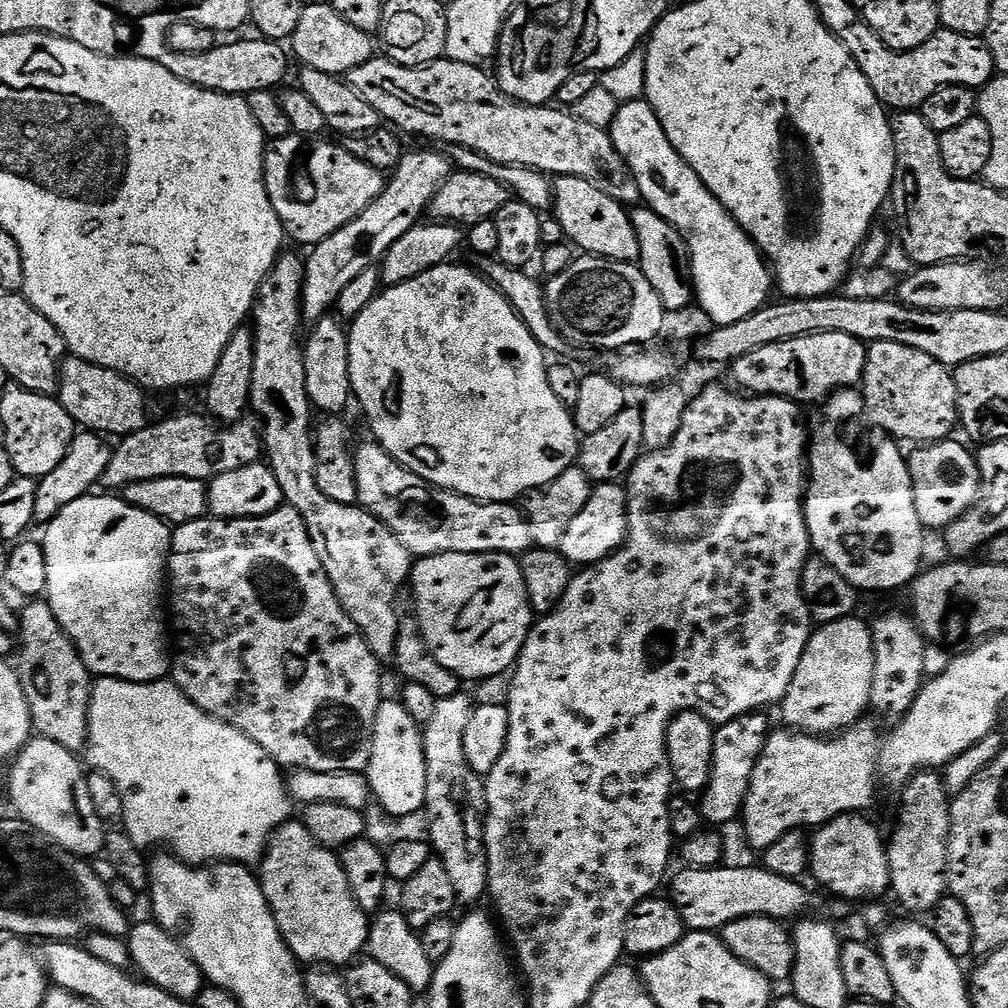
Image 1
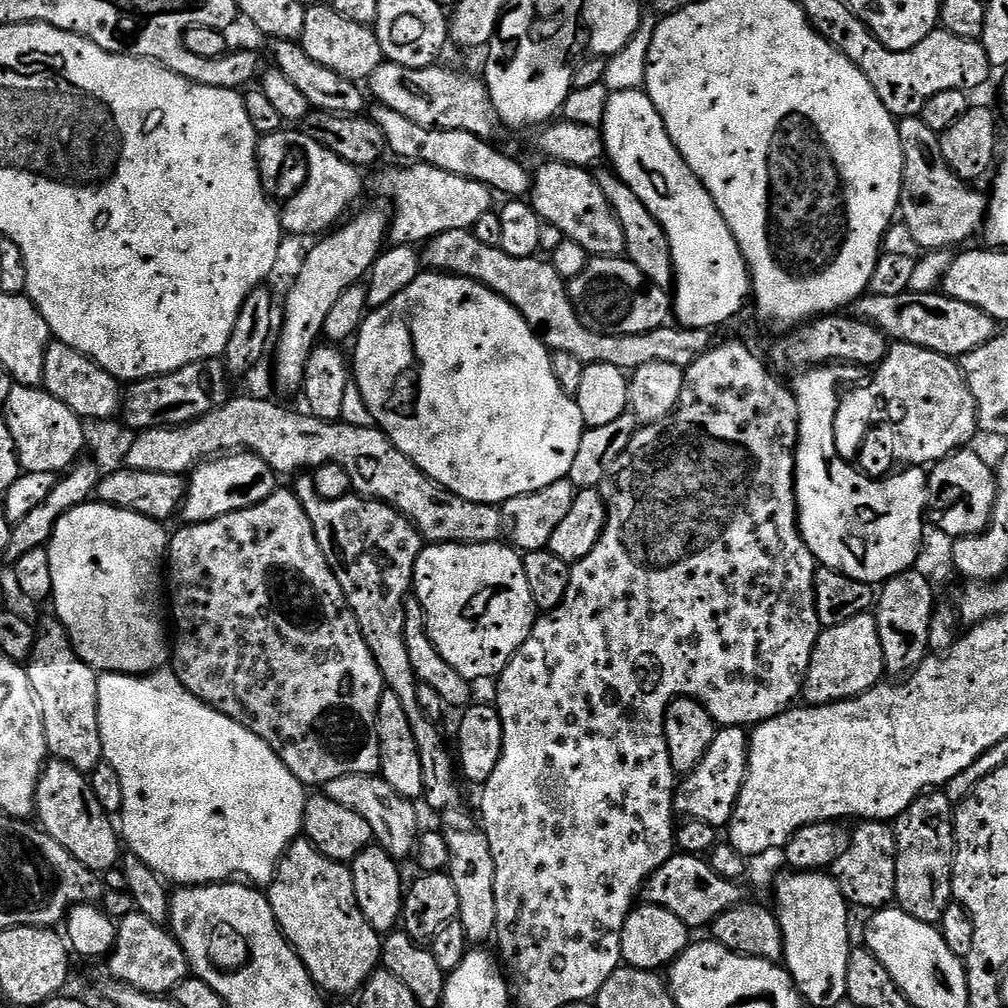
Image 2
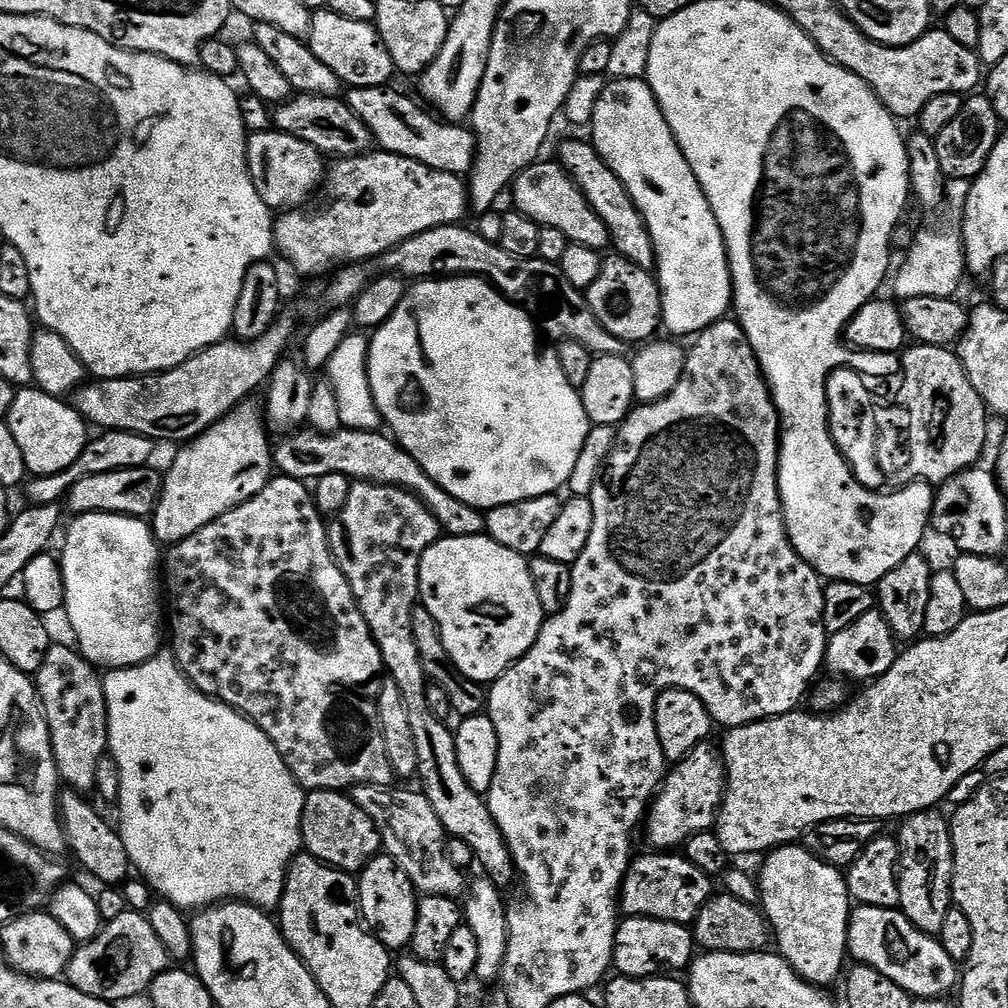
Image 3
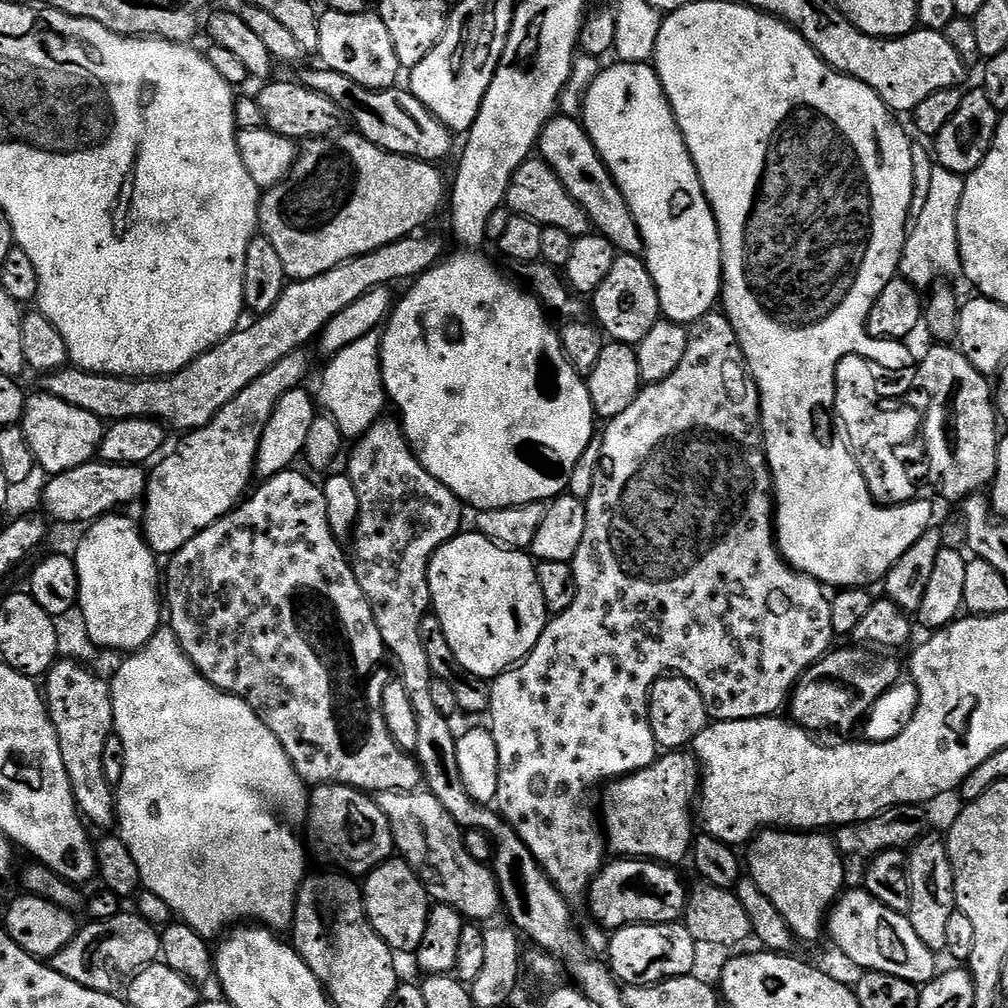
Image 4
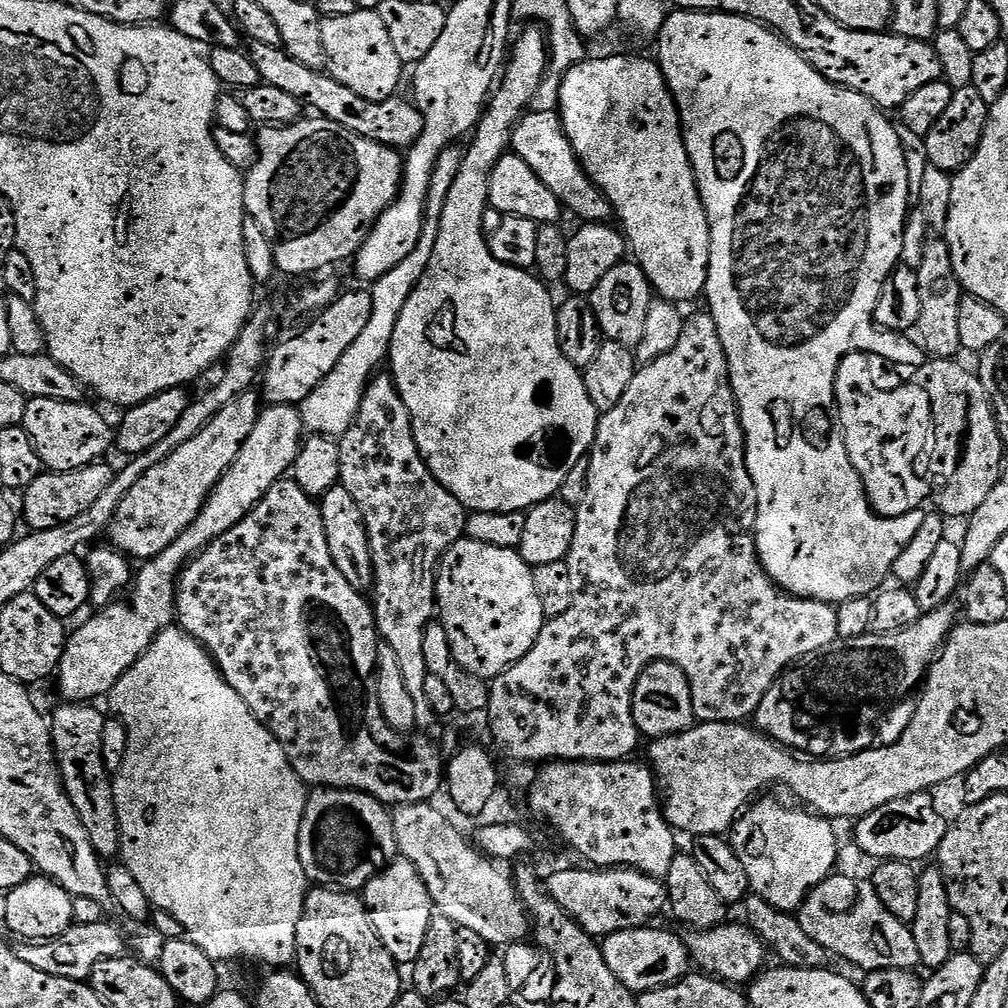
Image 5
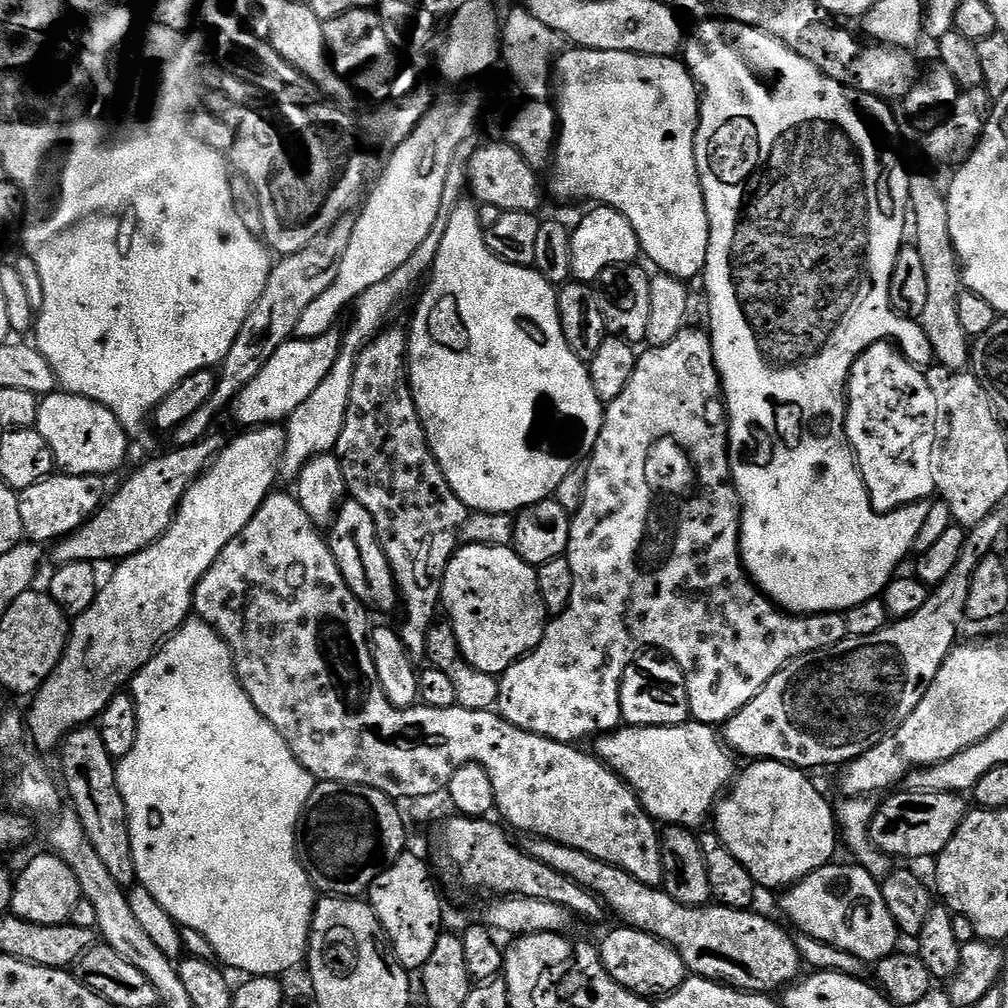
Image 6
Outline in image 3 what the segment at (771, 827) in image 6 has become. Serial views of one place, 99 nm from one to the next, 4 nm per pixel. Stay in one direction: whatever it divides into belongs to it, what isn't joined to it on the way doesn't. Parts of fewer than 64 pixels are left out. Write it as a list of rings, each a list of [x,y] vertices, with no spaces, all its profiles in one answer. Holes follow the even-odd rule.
[[[793,842],[790,844],[781,844],[780,847],[772,849],[763,857],[764,865],[761,866],[760,872],[758,871],[758,900],[762,905],[762,911],[770,921],[771,931],[780,939],[780,948],[778,948],[779,955],[783,956],[793,970],[797,972],[803,980],[808,981],[810,984],[817,986],[828,986],[824,984],[832,984],[836,979],[841,979],[842,973],[845,971],[846,963],[849,959],[850,953],[848,951],[848,920],[852,917],[852,909],[854,901],[848,894],[848,881],[845,873],[839,868],[835,868],[832,864],[827,864],[826,861],[815,856],[814,853],[809,852],[807,848],[801,846],[799,843]]]

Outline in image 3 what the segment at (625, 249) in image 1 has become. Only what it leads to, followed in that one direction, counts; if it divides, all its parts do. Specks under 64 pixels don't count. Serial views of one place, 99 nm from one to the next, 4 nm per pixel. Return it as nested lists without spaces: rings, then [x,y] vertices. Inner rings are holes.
[[[555,159],[544,160],[525,168],[510,188],[515,211],[526,214],[545,228],[562,230],[569,242],[590,246],[597,250],[607,249],[612,243],[606,222],[594,210],[586,194],[576,185],[572,175]]]

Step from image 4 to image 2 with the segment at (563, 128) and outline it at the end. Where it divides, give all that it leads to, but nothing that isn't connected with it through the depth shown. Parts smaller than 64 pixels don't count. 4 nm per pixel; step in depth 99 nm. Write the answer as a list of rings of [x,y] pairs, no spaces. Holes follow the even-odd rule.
[[[597,171],[595,177],[602,194],[606,194],[606,202],[610,202],[624,231],[624,251],[627,259],[632,260],[634,266],[638,266],[638,270],[642,270],[642,274],[646,274],[646,278],[650,282],[654,282],[659,288],[671,289],[676,271],[672,265],[670,242],[666,238],[662,226],[656,221],[654,214],[650,214],[650,210],[646,210],[642,198],[638,198],[638,194],[634,194],[634,190],[630,190],[630,186],[626,186],[626,182],[622,182],[615,171],[607,171]]]

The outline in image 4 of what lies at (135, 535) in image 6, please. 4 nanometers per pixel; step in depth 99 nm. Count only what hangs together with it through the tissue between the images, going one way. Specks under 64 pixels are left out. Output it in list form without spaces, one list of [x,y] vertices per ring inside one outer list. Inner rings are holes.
[[[301,350],[286,354],[262,378],[254,378],[206,426],[187,433],[173,456],[148,472],[148,489],[142,497],[142,535],[153,552],[171,557],[190,538],[218,522],[245,499],[248,483],[254,480],[260,439],[274,414],[274,406],[290,389],[301,387],[312,368],[306,353]]]

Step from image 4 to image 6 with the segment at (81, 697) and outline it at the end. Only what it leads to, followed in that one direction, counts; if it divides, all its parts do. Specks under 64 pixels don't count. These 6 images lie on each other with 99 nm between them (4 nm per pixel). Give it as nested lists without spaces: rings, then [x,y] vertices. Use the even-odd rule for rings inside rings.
[[[85,726],[76,728],[62,741],[64,752],[64,784],[66,796],[72,799],[71,807],[76,817],[82,822],[82,830],[86,830],[86,838],[90,838],[90,846],[98,853],[98,858],[106,865],[110,878],[122,886],[137,883],[136,867],[130,846],[130,830],[126,806],[122,802],[122,794],[116,781],[116,764],[114,757],[108,753],[102,743],[99,727]]]

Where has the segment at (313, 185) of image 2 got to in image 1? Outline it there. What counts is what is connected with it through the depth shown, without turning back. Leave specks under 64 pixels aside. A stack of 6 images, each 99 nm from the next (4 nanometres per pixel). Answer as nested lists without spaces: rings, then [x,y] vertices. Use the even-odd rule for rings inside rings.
[[[289,134],[271,141],[264,150],[264,185],[274,210],[280,216],[285,237],[307,246],[322,242],[334,234],[334,230],[346,226],[346,222],[362,214],[362,210],[366,210],[366,206],[382,194],[386,183],[385,173],[366,166],[366,162],[358,162],[354,154],[344,149],[343,143],[331,144],[324,139]]]

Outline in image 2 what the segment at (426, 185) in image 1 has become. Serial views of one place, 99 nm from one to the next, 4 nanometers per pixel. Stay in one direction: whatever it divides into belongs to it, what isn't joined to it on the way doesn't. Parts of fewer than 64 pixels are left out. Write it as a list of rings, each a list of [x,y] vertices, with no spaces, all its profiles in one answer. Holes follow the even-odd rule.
[[[360,212],[349,224],[343,224],[321,235],[313,243],[317,244],[305,254],[296,272],[296,281],[284,300],[284,321],[281,324],[279,321],[278,339],[274,344],[276,388],[280,392],[299,393],[303,389],[306,362],[310,362],[312,349],[321,343],[331,308],[337,304],[338,298],[342,298],[342,294],[346,294],[346,290],[350,290],[350,286],[361,283],[367,277],[372,271],[372,263],[385,251],[390,227],[389,213]]]

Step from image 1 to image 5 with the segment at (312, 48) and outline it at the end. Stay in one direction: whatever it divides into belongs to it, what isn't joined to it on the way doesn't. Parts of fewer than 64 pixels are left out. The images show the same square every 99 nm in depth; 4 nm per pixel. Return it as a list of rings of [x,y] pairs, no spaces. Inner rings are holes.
[[[357,10],[342,18],[323,18],[322,46],[326,46],[328,75],[354,90],[354,94],[370,102],[383,102],[399,93],[402,65],[379,11]]]

